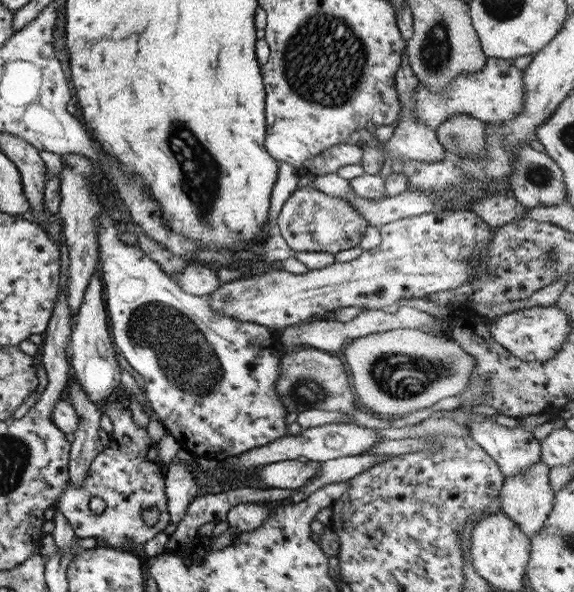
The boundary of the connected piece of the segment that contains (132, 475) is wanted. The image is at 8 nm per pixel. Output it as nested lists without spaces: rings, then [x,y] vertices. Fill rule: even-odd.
[[[124,395],[119,401],[112,401],[104,407],[103,413],[111,420],[112,433],[108,434],[109,441],[102,453],[96,454],[82,485],[76,489],[70,480],[66,482],[64,493],[54,504],[56,511],[62,514],[70,524],[76,538],[95,538],[100,545],[112,548],[122,548],[126,540],[134,545],[144,544],[155,534],[162,533],[169,524],[166,497],[164,497],[164,478],[167,466],[158,457],[157,442],[146,434],[145,428],[136,426],[129,411],[128,402]],[[97,497],[105,502],[103,513],[92,514],[88,501]],[[154,506],[158,510],[158,520],[152,526],[142,522],[142,512]]]

